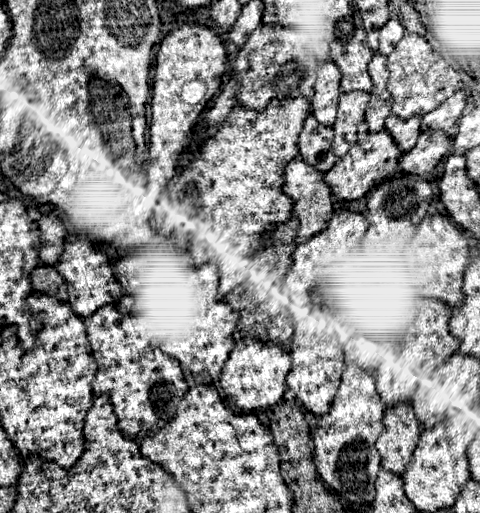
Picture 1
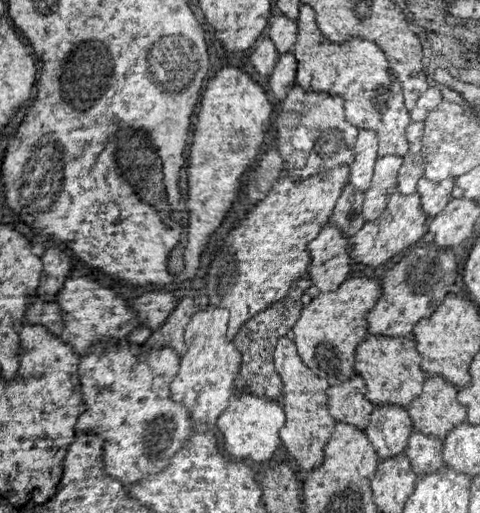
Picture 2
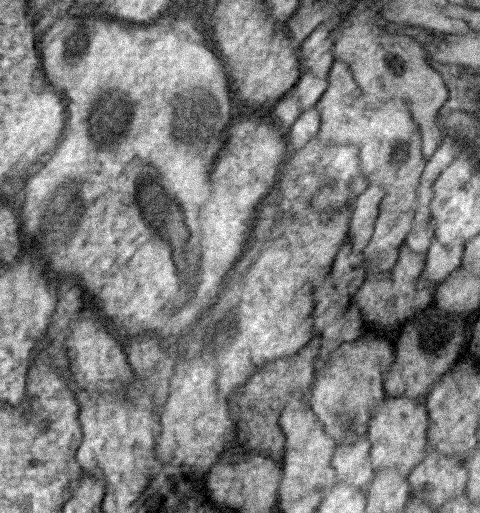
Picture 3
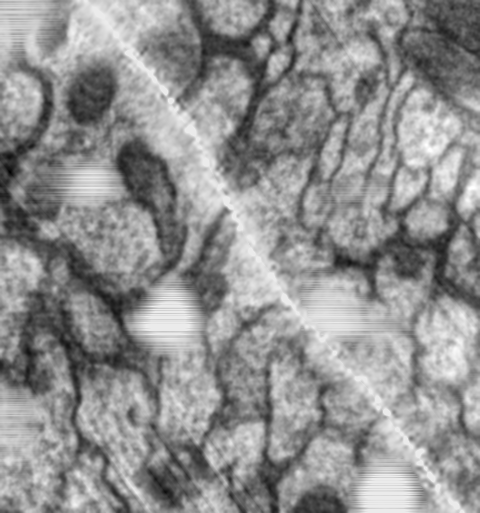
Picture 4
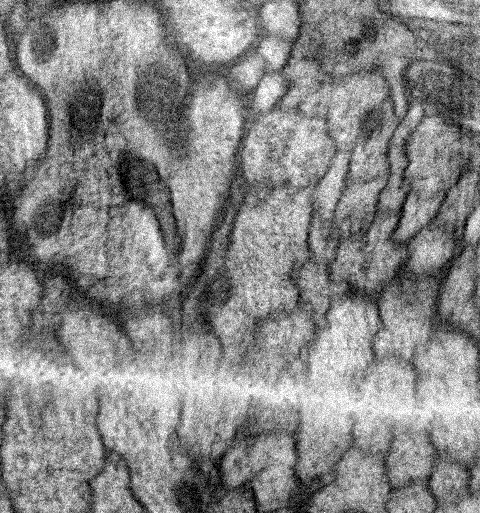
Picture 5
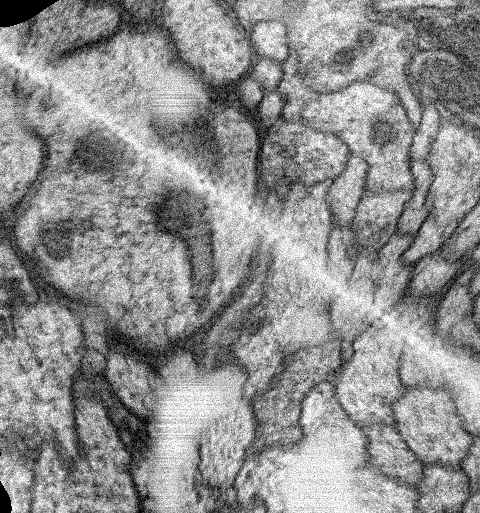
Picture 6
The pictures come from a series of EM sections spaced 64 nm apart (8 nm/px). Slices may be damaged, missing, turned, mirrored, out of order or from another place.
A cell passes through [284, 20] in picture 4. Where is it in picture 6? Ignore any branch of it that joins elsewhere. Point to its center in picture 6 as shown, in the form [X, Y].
[267, 75]

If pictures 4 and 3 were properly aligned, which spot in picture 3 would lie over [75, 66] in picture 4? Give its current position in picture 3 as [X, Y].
[95, 96]

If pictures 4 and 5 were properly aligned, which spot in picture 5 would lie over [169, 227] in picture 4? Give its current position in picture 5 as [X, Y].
[170, 220]

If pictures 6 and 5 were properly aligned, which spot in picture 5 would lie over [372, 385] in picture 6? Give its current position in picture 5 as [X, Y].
[344, 362]

